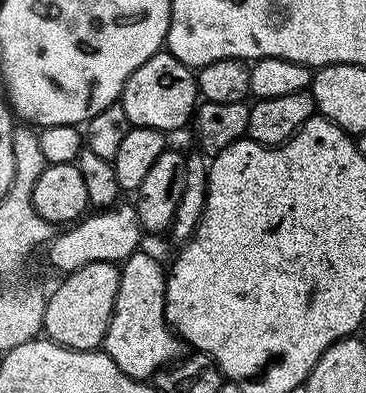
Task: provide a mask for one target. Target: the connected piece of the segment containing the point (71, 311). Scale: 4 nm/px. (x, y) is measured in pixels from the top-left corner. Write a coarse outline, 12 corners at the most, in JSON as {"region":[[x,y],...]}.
{"region":[[77,267],[48,297],[43,334],[75,351],[103,344],[120,267]]}

